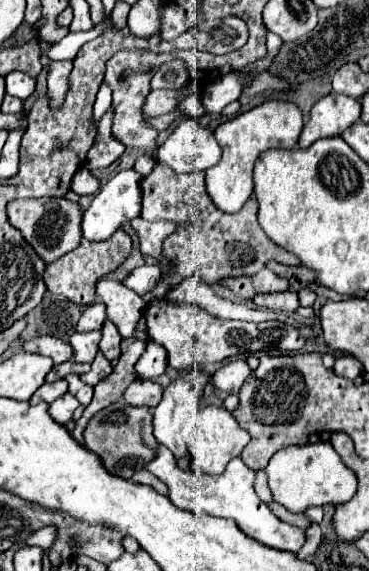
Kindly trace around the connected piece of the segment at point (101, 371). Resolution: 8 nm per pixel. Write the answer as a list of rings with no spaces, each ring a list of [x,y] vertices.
[[[97,352],[97,356],[95,356],[95,360],[91,362],[91,370],[87,372],[87,374],[83,374],[81,376],[81,380],[85,382],[85,384],[91,384],[91,386],[95,386],[97,382],[101,382],[103,378],[107,378],[107,374],[111,374],[111,362],[101,354],[101,352]]]

